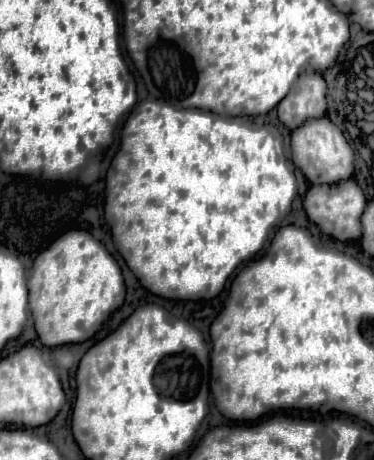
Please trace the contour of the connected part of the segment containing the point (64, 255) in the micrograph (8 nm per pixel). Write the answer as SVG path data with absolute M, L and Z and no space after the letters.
M67 230L37 254L29 288L29 310L45 346L71 344L91 338L107 316L123 304L125 284L115 258L85 230Z

